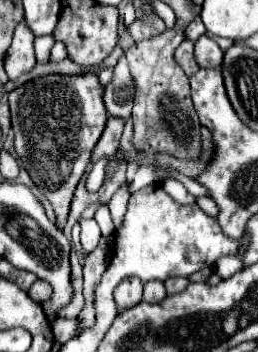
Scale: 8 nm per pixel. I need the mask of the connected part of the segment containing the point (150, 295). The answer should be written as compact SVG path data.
M149 281L149 283L145 283L143 301L147 301L147 303L159 303L159 301L163 301L165 295L167 293L165 293L163 281Z

